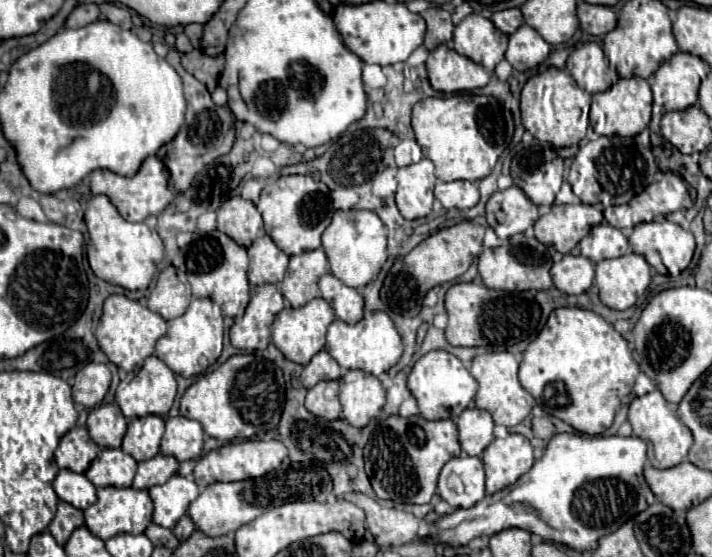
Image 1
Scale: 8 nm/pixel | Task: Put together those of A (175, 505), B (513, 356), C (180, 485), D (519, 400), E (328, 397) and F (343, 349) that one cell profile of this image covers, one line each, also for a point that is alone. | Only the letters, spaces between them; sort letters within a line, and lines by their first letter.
A C
B D
E
F

